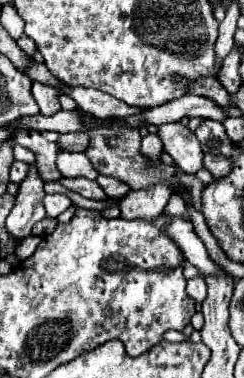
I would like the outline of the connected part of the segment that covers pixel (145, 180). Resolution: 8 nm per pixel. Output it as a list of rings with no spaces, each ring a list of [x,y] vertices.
[[[96,120],[96,128],[94,130],[88,130],[88,134],[92,136],[90,140],[90,146],[86,150],[86,156],[90,158],[90,162],[94,164],[94,168],[98,170],[98,174],[104,174],[104,176],[114,176],[114,178],[120,178],[124,180],[126,184],[130,184],[132,190],[142,190],[142,188],[150,188],[154,186],[156,182],[164,180],[174,194],[184,194],[188,192],[192,196],[192,206],[196,210],[200,210],[200,204],[202,204],[202,188],[206,188],[206,182],[202,182],[200,178],[192,176],[192,174],[186,174],[182,172],[178,166],[174,164],[158,164],[158,168],[152,168],[150,172],[146,172],[144,164],[146,164],[146,156],[140,156],[140,132],[134,130],[134,128],[128,128],[120,122],[108,122],[108,120]]]

